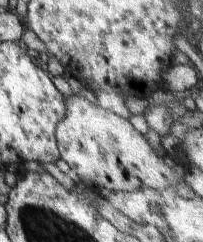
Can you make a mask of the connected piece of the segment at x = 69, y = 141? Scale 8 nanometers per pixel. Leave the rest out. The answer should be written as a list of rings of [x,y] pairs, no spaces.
[[[83,89],[65,99],[64,119],[61,119],[56,126],[55,136],[59,157],[68,163],[74,179],[89,181],[100,191],[106,189],[115,192],[131,192],[144,188],[160,191],[172,187],[175,189],[176,183],[187,183],[185,174],[179,174],[176,169],[166,165],[163,158],[156,154],[148,140],[130,123],[130,120],[102,108],[100,104],[95,105],[90,102]]]

